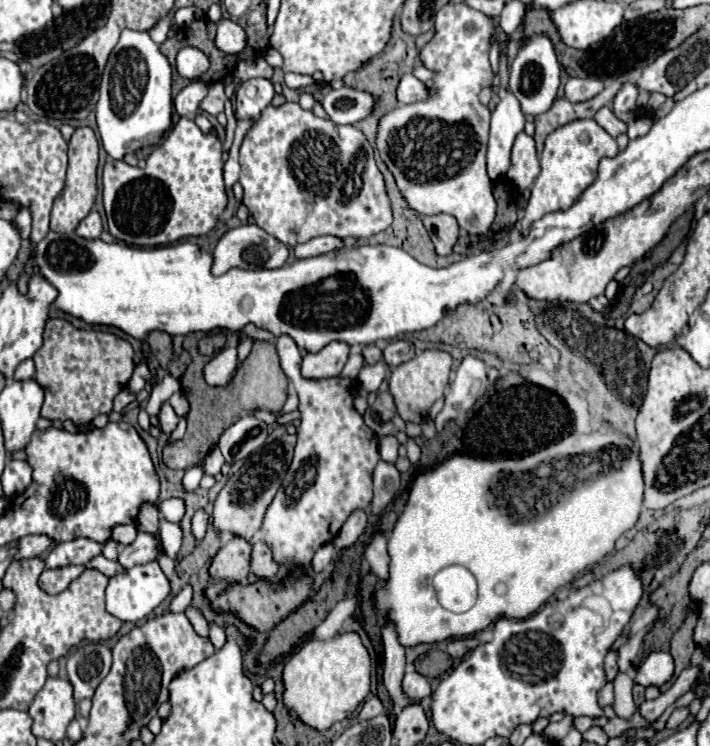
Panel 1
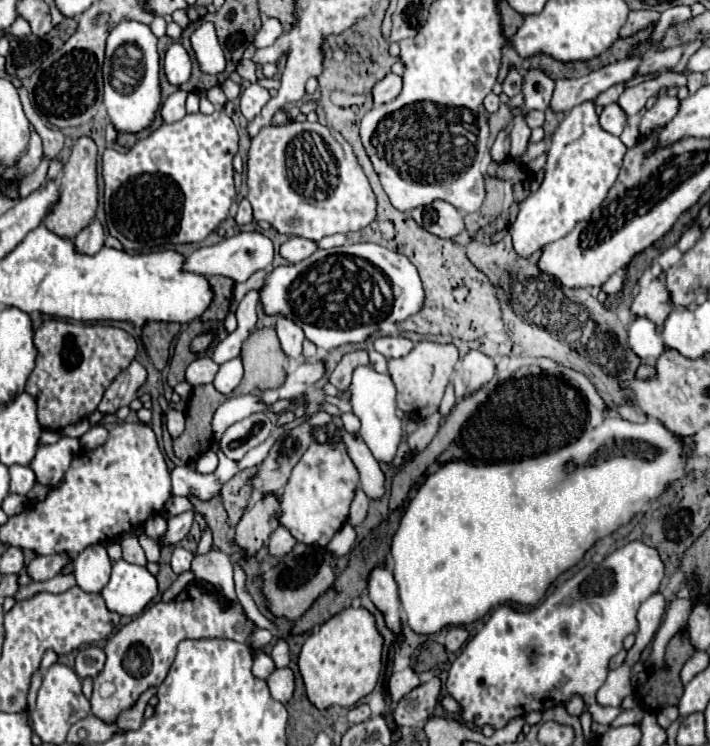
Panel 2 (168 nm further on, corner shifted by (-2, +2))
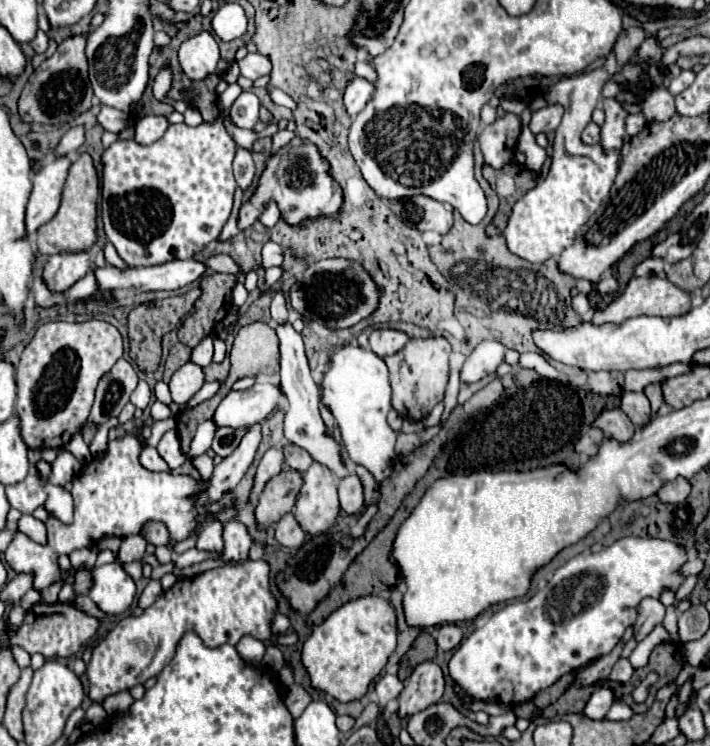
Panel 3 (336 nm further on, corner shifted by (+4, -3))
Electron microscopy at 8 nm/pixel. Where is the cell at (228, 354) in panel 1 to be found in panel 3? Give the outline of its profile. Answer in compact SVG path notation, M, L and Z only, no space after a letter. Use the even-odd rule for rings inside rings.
M186 362L184 366L180 366L172 380L170 380L170 394L172 394L172 400L182 404L182 402L188 402L204 384L204 372L200 366L192 364L192 362Z

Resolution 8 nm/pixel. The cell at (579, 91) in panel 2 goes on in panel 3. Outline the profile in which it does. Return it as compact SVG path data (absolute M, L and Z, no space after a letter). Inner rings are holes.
M550 104L546 108L540 108L538 112L532 114L532 120L530 120L530 130L532 134L546 134L546 132L552 132L560 126L560 118L564 114L564 108L560 104Z

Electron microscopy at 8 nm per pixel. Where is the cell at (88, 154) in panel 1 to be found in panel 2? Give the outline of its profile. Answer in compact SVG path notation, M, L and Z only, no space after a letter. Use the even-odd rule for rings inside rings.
M90 137L76 139L72 153L64 165L64 175L60 179L60 195L58 201L48 211L44 225L62 237L74 237L86 223L94 219L98 207L98 185L96 185L96 143Z

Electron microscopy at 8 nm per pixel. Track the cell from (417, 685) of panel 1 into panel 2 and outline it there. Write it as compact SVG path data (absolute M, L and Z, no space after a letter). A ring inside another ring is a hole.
M404 669L400 673L392 673L392 677L388 681L390 697L392 697L392 701L400 701L406 693L410 693L412 689L416 689L420 685L422 685L422 679L412 669Z

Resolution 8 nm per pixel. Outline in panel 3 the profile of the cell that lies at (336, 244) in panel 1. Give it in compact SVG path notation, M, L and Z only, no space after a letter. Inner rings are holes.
M266 242L262 248L262 264L264 268L282 264L282 248L276 242Z

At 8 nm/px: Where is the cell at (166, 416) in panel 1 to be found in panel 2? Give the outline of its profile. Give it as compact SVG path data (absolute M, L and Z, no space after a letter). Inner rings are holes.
M170 409L166 413L166 429L172 437L178 437L184 431L184 413L180 413L176 409Z

